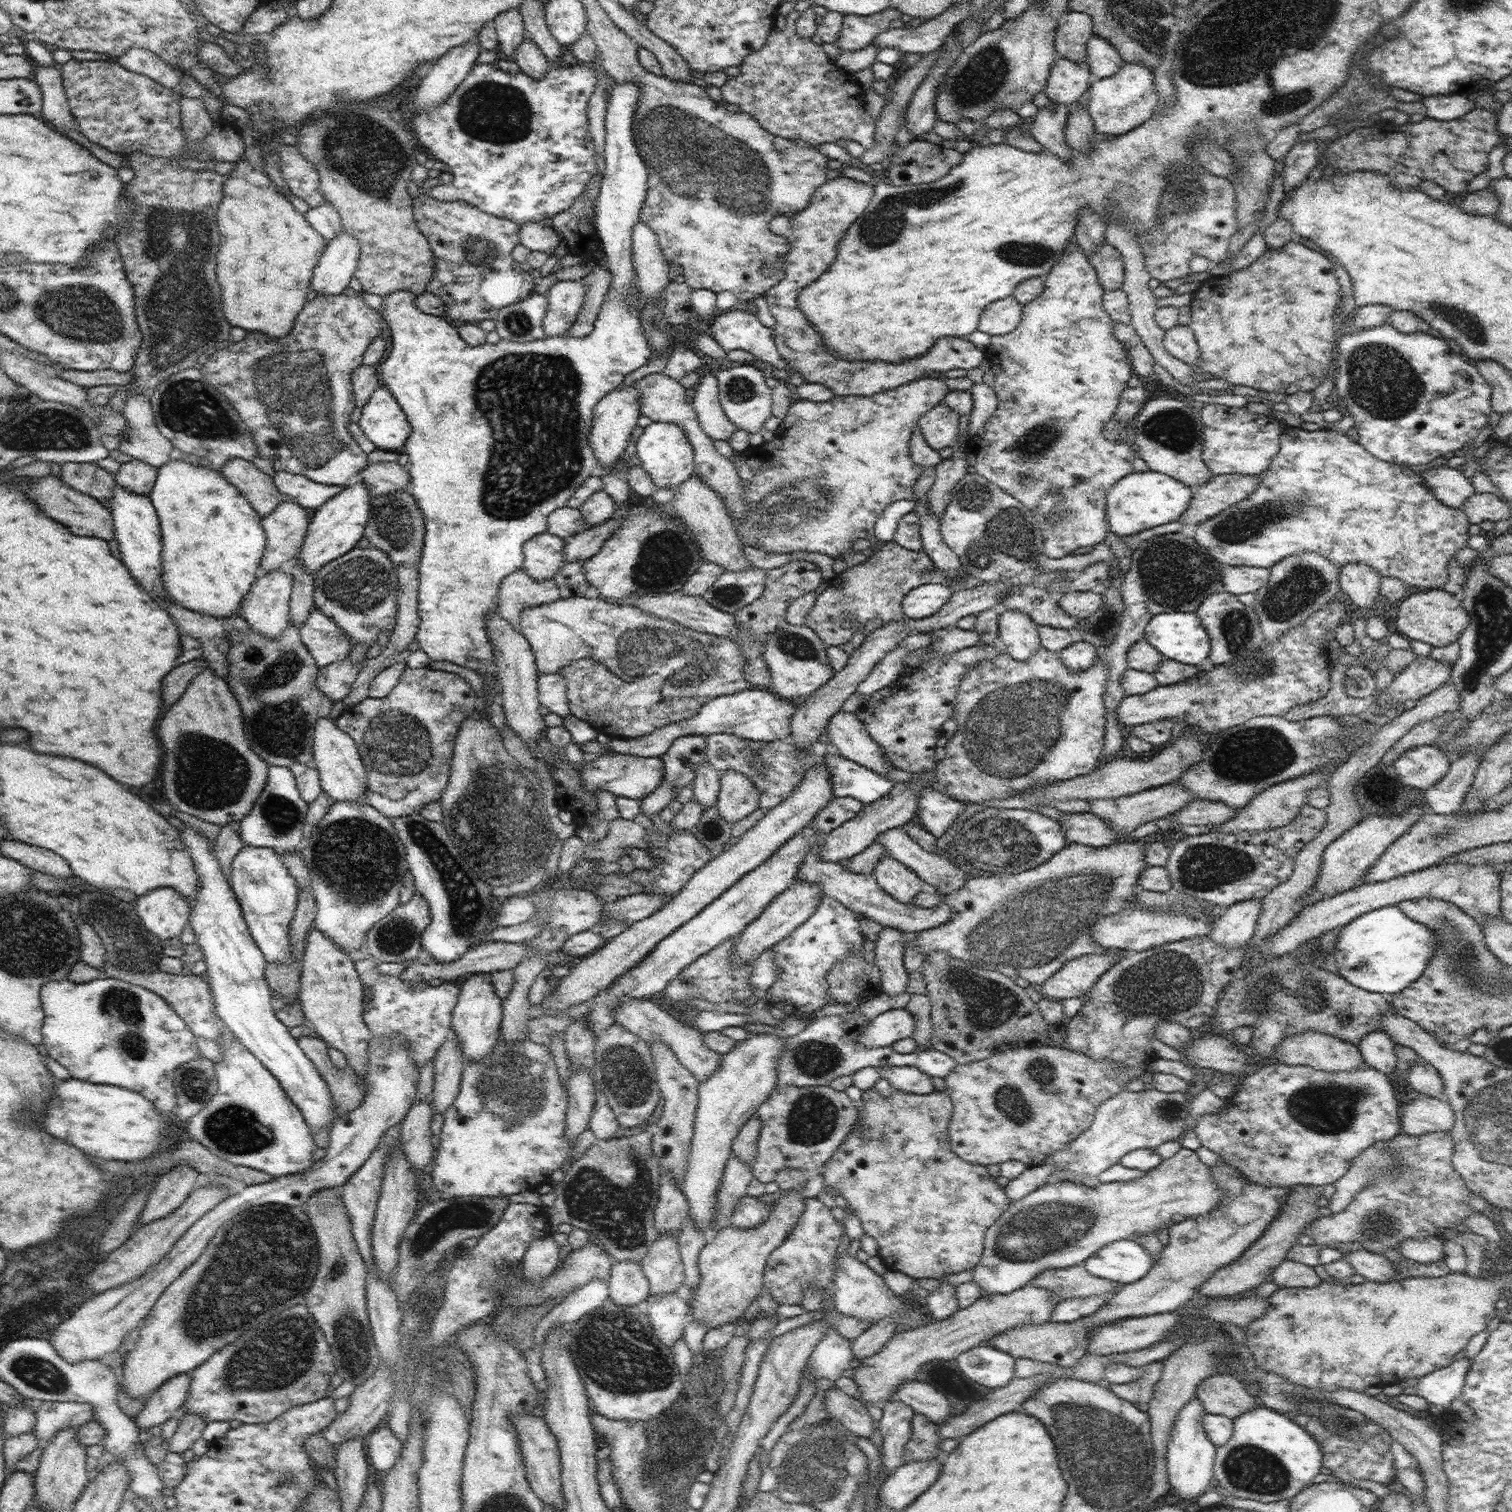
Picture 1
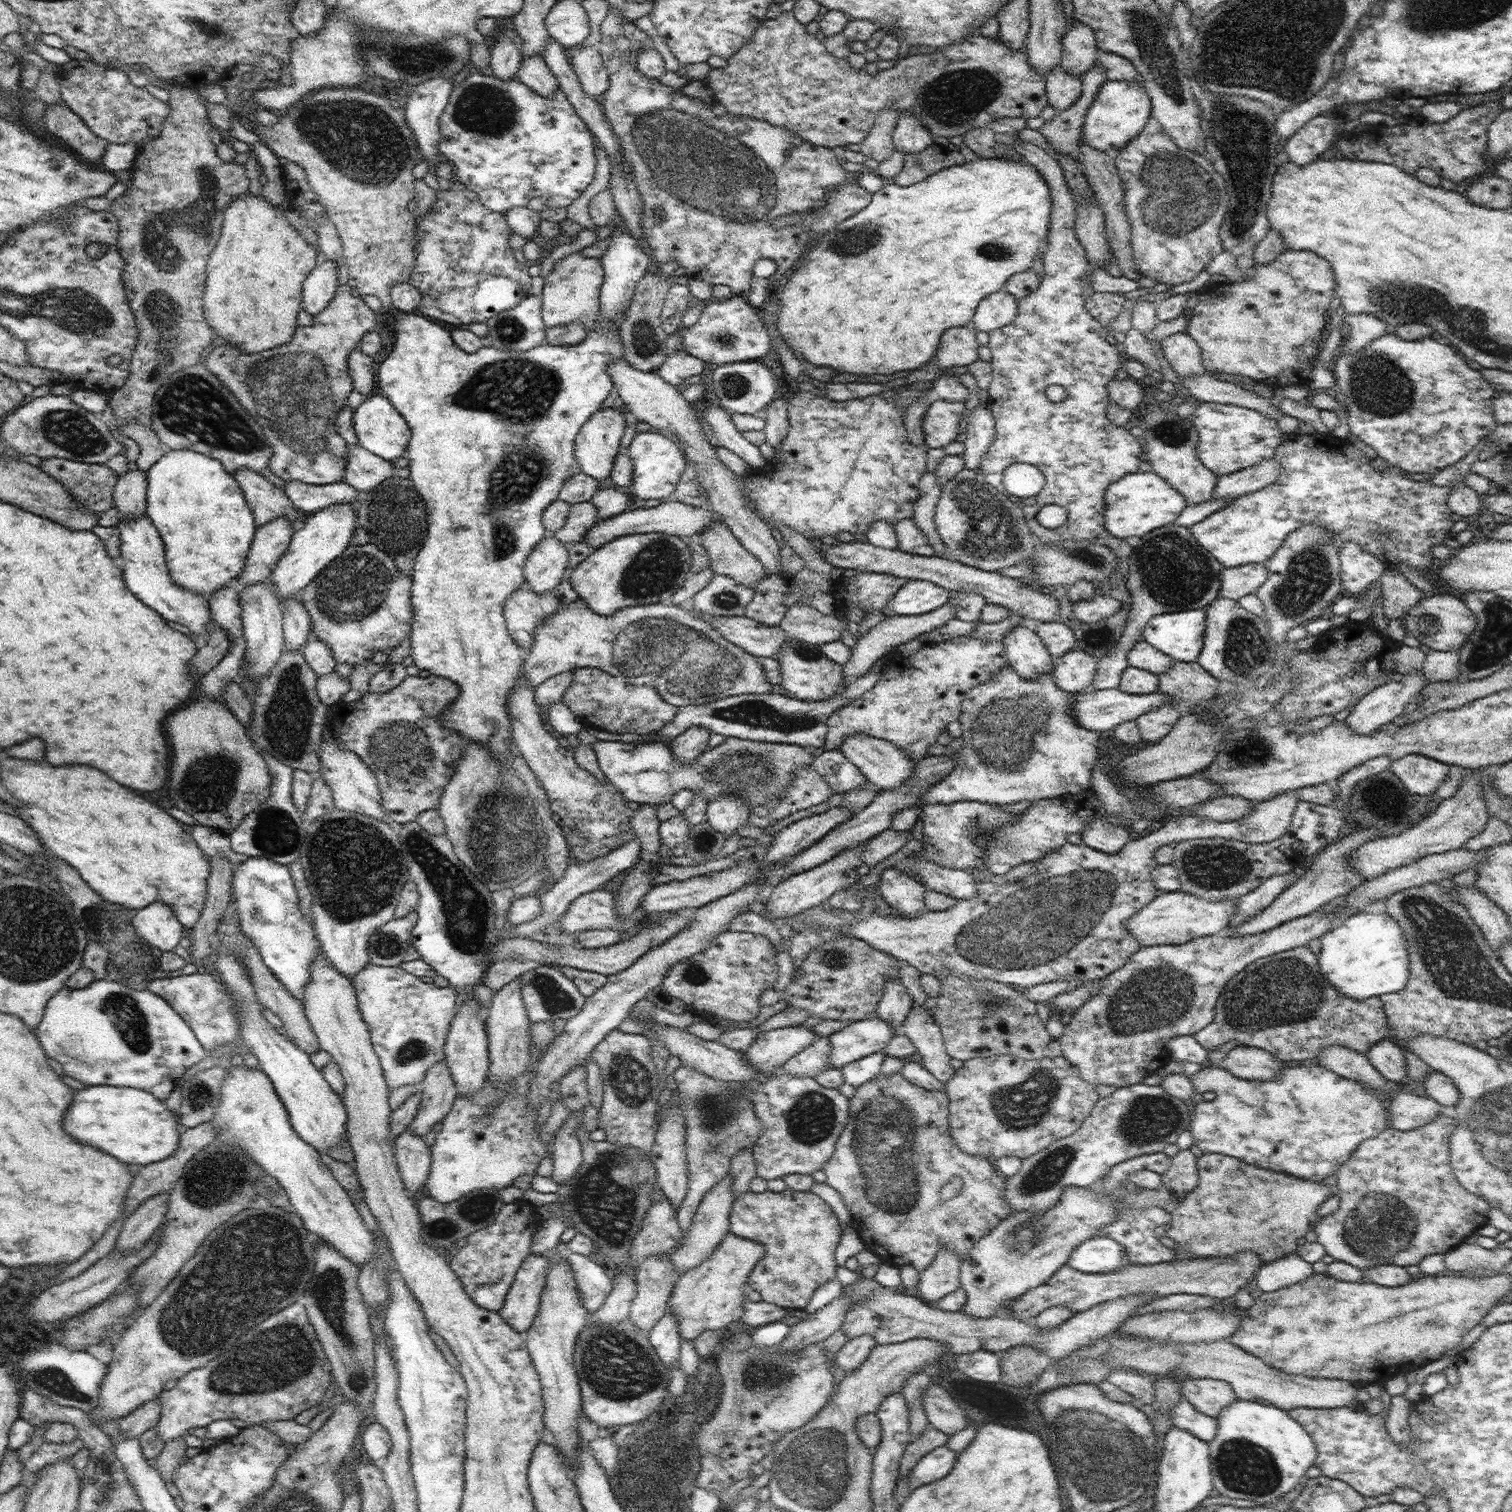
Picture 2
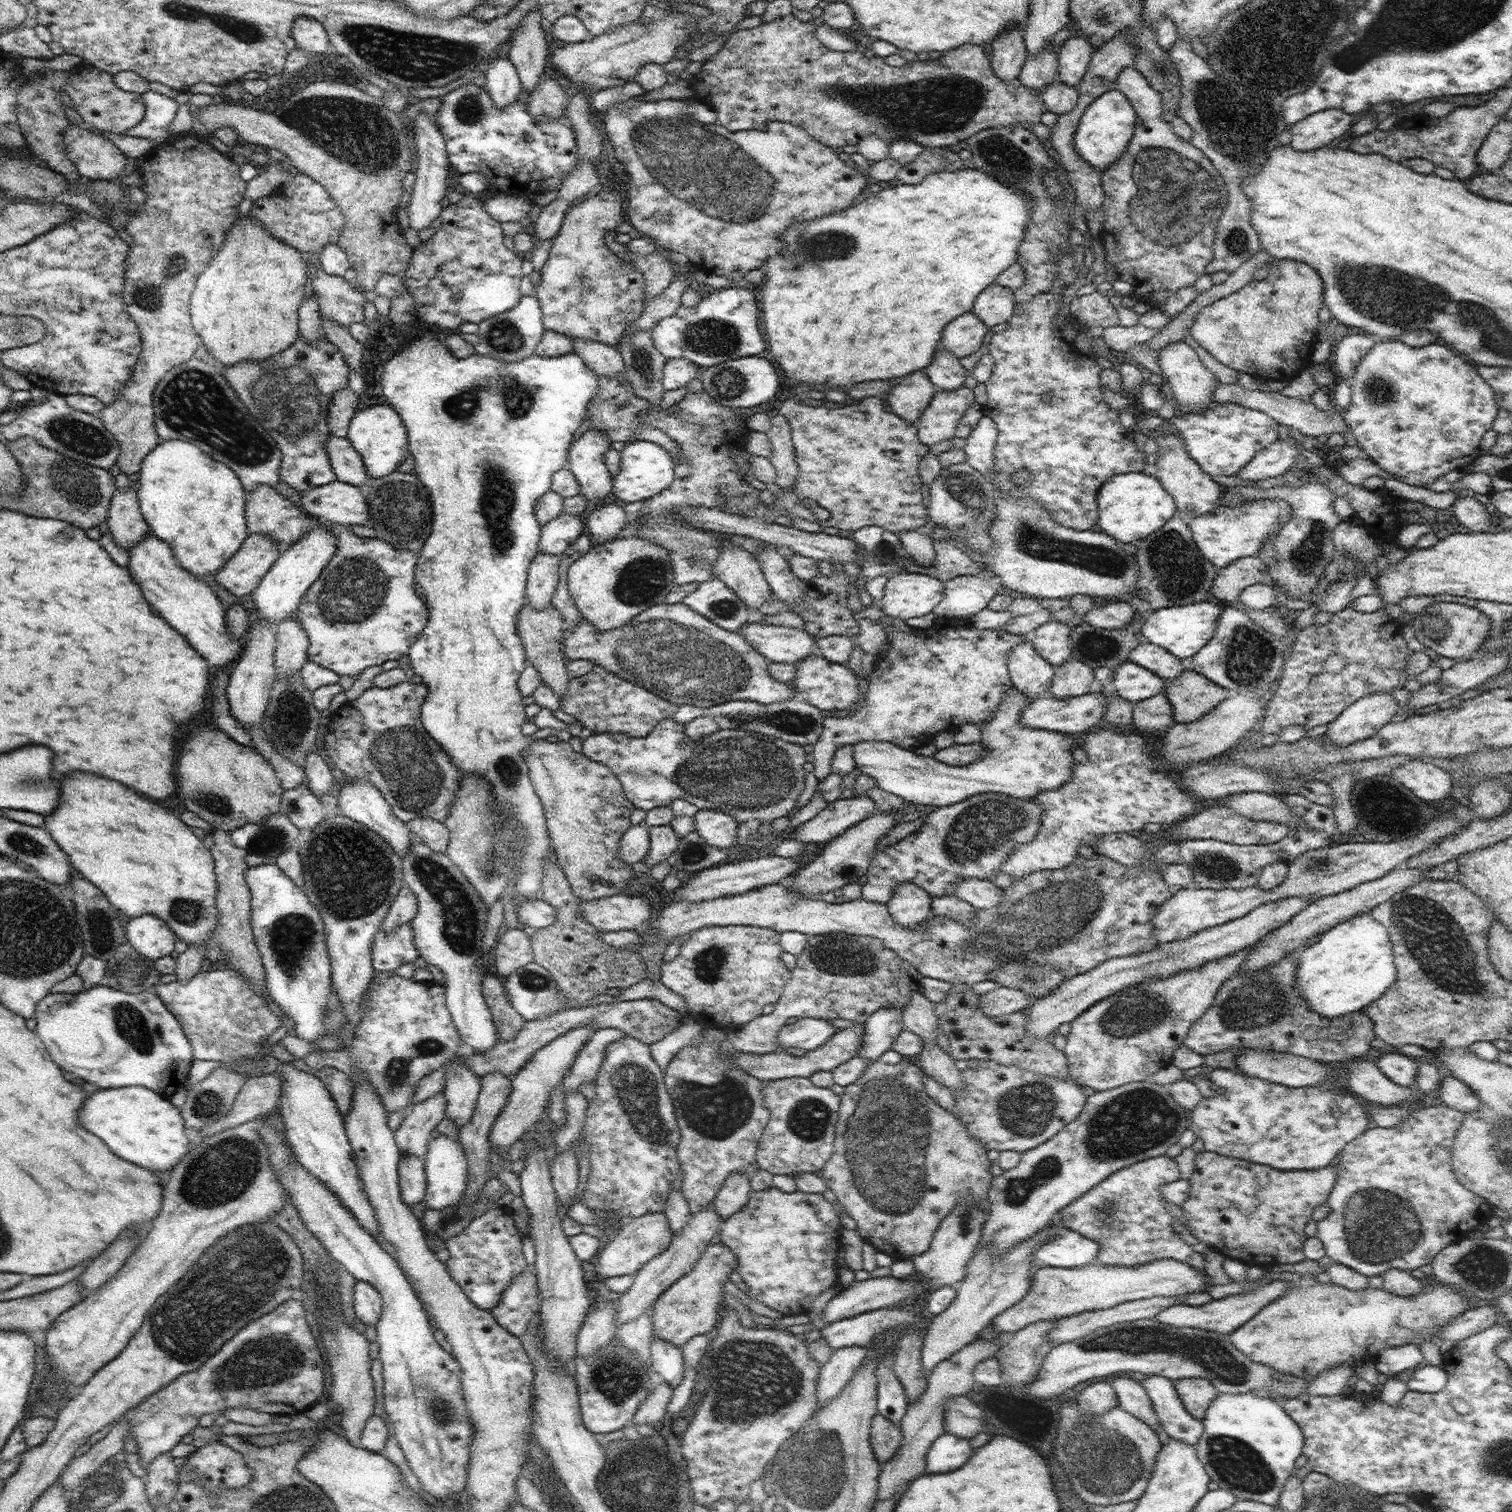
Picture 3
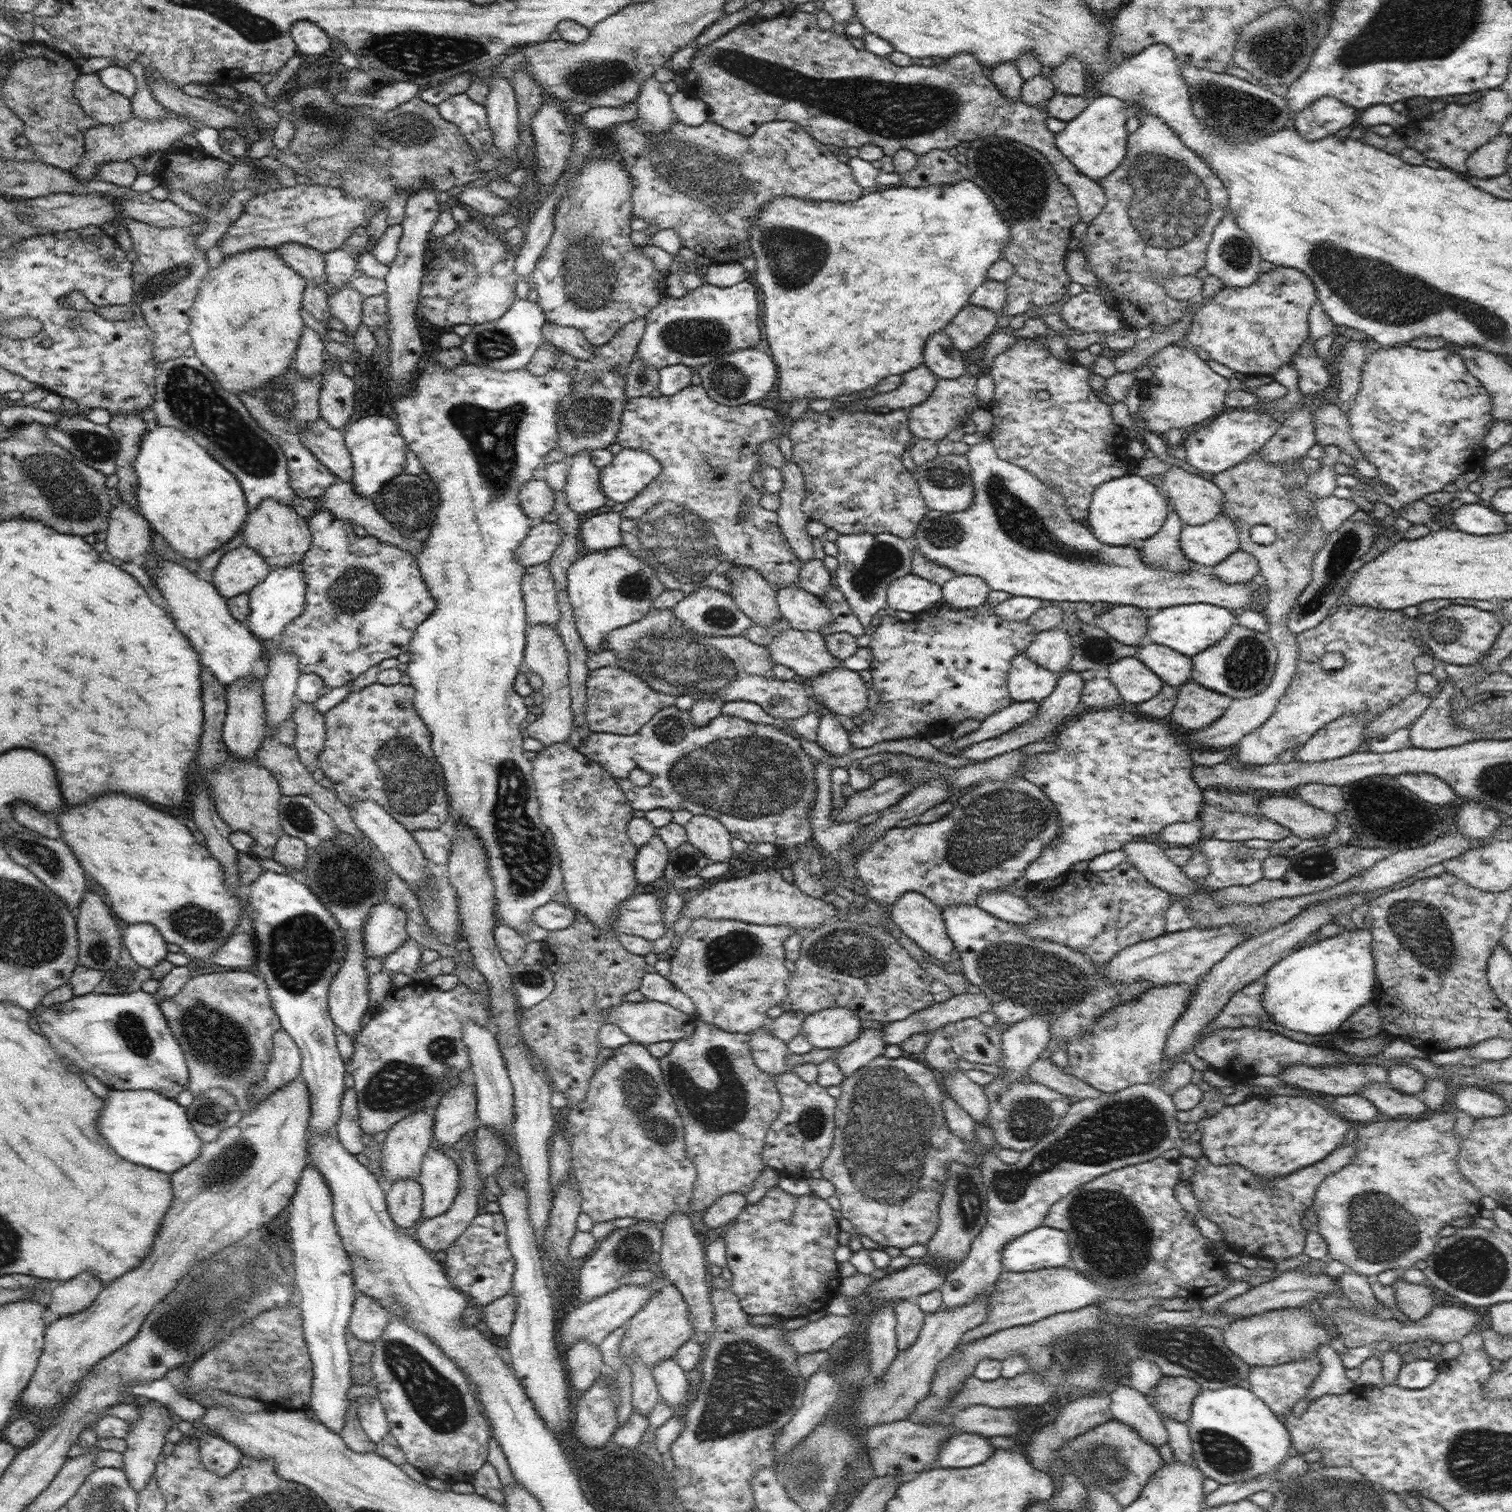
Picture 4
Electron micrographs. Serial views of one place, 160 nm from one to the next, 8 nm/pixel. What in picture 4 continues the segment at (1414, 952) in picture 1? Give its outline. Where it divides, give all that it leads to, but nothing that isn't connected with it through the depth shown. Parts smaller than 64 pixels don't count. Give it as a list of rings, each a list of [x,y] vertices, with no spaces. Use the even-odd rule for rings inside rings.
[[[1347,930],[1322,942],[1292,951],[1263,976],[1263,1007],[1272,1022],[1308,1035],[1339,1031],[1341,1024],[1373,1000],[1374,956],[1368,930]]]

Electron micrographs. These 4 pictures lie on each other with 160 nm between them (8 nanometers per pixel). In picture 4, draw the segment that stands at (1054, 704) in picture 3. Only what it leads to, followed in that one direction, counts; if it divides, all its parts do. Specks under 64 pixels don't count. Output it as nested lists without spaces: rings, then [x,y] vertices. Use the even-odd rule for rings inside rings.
[[[1015,702],[1002,710],[991,714],[981,721],[980,727],[960,739],[953,739],[950,744],[940,748],[940,751],[948,755],[959,754],[968,745],[990,738],[996,738],[1025,722],[1035,718],[1039,713],[1039,706],[1036,702]]]

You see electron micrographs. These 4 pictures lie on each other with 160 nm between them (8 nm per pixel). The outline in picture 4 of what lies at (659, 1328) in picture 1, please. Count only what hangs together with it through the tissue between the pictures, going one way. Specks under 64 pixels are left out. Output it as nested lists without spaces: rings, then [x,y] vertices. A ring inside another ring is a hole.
[[[662,1359],[652,1368],[652,1378],[656,1379],[656,1386],[660,1398],[674,1410],[684,1410],[684,1402],[688,1393],[686,1371],[673,1359]]]

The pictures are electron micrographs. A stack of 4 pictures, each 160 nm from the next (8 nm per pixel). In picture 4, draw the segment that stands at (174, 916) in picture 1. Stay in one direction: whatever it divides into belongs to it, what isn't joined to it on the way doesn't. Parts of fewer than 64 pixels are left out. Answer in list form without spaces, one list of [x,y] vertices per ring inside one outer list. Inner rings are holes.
[[[134,924],[122,927],[123,945],[138,966],[152,969],[166,959],[168,943],[152,924]]]

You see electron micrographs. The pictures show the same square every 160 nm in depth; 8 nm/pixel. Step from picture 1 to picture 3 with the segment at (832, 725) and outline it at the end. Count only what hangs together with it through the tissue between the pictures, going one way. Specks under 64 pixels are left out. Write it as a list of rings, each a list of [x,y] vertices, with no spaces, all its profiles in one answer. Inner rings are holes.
[[[1012,685],[994,716],[981,729],[981,742],[987,751],[965,767],[948,766],[934,757],[925,757],[886,741],[862,741],[851,745],[855,766],[869,774],[882,790],[915,804],[938,807],[962,802],[975,794],[998,792],[1014,798],[1035,798],[1041,790],[1056,790],[1072,778],[1074,738],[1068,733],[1021,725],[1021,714],[1029,698]]]

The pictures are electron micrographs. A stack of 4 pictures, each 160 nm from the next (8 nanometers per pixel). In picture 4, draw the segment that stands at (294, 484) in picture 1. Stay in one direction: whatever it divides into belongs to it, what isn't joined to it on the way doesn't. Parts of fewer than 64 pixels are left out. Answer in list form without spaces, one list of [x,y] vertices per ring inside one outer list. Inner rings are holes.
[[[338,480],[337,483],[332,484],[326,492],[320,497],[319,506],[325,506],[336,518],[343,518],[349,520],[353,524],[359,524],[362,528],[366,529],[368,535],[376,537],[380,542],[393,544],[396,548],[410,552],[412,556],[417,557],[422,550],[424,550],[424,542],[417,542],[412,540],[410,536],[404,536],[399,530],[396,530],[390,522],[388,522],[374,504],[373,497],[365,497],[356,493],[354,486],[350,481]]]

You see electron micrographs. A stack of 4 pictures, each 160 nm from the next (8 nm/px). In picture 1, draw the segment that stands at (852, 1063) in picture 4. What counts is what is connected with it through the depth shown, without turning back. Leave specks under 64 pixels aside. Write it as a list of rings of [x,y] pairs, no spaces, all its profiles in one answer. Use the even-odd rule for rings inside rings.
[[[884,927],[876,941],[875,966],[881,973],[882,992],[896,996],[906,992],[909,974],[904,968],[905,934]]]

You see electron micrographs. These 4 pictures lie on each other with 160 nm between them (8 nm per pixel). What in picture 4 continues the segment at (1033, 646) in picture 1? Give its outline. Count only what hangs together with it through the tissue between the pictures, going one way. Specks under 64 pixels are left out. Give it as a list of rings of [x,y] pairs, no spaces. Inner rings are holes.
[[[1025,653],[1019,654],[1012,659],[1007,676],[1010,697],[1014,703],[1039,703],[1052,694],[1059,676],[1037,665]]]

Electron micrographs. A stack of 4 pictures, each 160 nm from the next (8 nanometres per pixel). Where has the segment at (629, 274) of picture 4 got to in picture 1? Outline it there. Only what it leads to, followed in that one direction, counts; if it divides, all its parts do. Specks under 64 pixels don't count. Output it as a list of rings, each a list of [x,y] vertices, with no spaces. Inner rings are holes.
[[[585,277],[570,281],[557,280],[546,292],[549,302],[543,329],[546,337],[567,336],[577,319],[585,295]]]

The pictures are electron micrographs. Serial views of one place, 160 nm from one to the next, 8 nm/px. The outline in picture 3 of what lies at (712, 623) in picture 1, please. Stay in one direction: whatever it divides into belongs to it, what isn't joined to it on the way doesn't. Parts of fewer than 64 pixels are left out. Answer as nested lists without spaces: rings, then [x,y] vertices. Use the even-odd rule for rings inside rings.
[[[744,623],[740,633],[764,658],[770,662],[796,664],[804,660],[812,653],[819,653],[816,648],[816,640],[812,634],[804,629],[790,628],[788,626],[776,626],[764,623]]]

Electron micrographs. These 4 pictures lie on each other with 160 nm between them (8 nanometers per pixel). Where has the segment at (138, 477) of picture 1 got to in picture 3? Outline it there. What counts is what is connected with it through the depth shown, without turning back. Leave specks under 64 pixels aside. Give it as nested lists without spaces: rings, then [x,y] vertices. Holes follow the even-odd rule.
[[[134,482],[132,486],[117,489],[113,494],[106,521],[116,546],[128,552],[138,546],[137,542],[140,542],[146,533],[150,533],[148,523],[140,512]]]

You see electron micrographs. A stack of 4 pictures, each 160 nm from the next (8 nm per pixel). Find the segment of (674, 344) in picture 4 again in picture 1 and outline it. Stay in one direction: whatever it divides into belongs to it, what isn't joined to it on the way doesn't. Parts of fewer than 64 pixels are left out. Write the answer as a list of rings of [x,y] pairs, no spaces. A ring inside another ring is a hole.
[[[731,308],[720,311],[710,323],[712,337],[726,352],[739,348],[751,352],[756,359],[770,363],[774,368],[792,369],[778,352],[773,329],[760,323],[754,310]]]

